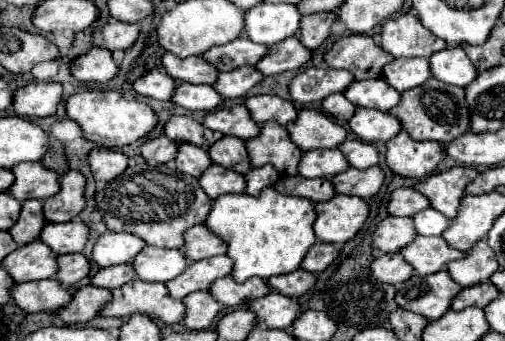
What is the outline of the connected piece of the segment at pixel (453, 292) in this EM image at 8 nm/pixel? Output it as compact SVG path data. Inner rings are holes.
M447 270L431 276L413 276L403 290L397 292L397 304L403 310L425 316L427 320L441 318L449 308L451 300L463 290Z

